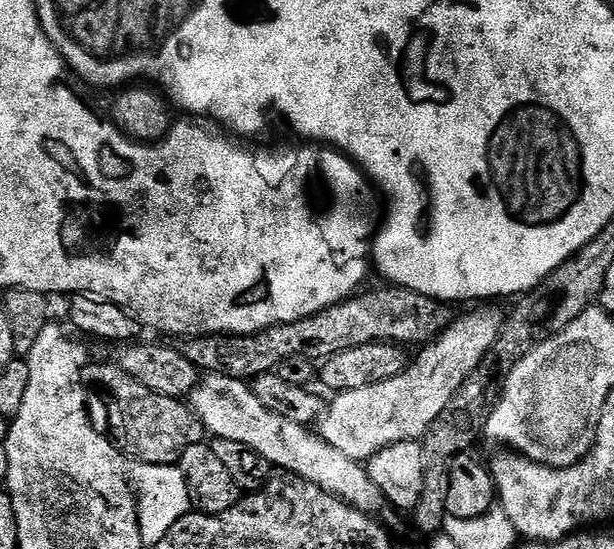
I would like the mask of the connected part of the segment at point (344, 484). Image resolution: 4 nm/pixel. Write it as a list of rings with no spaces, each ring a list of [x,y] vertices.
[[[223,374],[199,377],[198,385],[188,395],[188,405],[213,437],[248,444],[248,448],[264,456],[271,467],[295,474],[297,478],[315,481],[324,492],[363,510],[365,514],[378,516],[382,509],[387,509],[386,497],[380,488],[376,488],[376,484],[372,484],[372,476],[368,476],[363,463],[344,456],[344,452],[336,452],[332,444],[319,438],[307,427],[284,420],[282,416],[276,416],[276,412],[264,408],[264,404],[256,400],[253,389],[243,379],[229,378]]]

